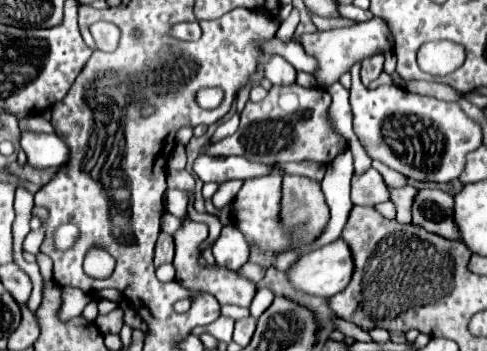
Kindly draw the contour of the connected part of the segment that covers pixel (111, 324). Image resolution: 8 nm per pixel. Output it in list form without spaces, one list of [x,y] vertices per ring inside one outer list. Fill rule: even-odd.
[[[113,310],[109,314],[97,314],[95,318],[95,326],[105,332],[105,334],[119,334],[121,326],[123,326],[123,310]]]

